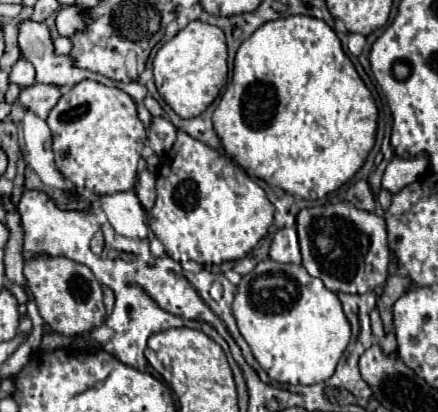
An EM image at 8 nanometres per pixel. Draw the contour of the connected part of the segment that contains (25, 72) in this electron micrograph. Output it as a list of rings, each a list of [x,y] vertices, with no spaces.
[[[19,60],[19,62],[11,68],[9,80],[11,80],[13,84],[19,84],[21,88],[33,86],[33,84],[35,84],[35,68],[33,68],[29,62]]]

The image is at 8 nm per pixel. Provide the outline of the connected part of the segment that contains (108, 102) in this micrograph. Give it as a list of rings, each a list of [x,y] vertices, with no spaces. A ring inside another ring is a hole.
[[[83,80],[59,98],[49,112],[47,124],[53,134],[55,164],[75,188],[85,186],[99,196],[133,188],[147,134],[129,94],[93,80]]]

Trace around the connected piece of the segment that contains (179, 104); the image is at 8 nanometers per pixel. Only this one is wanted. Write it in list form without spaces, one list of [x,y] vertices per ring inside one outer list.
[[[201,20],[189,22],[169,42],[165,42],[153,60],[155,86],[165,102],[181,116],[199,116],[227,84],[227,42],[221,28],[205,24]]]

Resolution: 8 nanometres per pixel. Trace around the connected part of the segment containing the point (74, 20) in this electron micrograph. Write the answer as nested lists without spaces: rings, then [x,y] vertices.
[[[65,6],[57,14],[57,30],[61,36],[75,36],[77,32],[83,32],[87,28],[83,10],[79,6]]]

